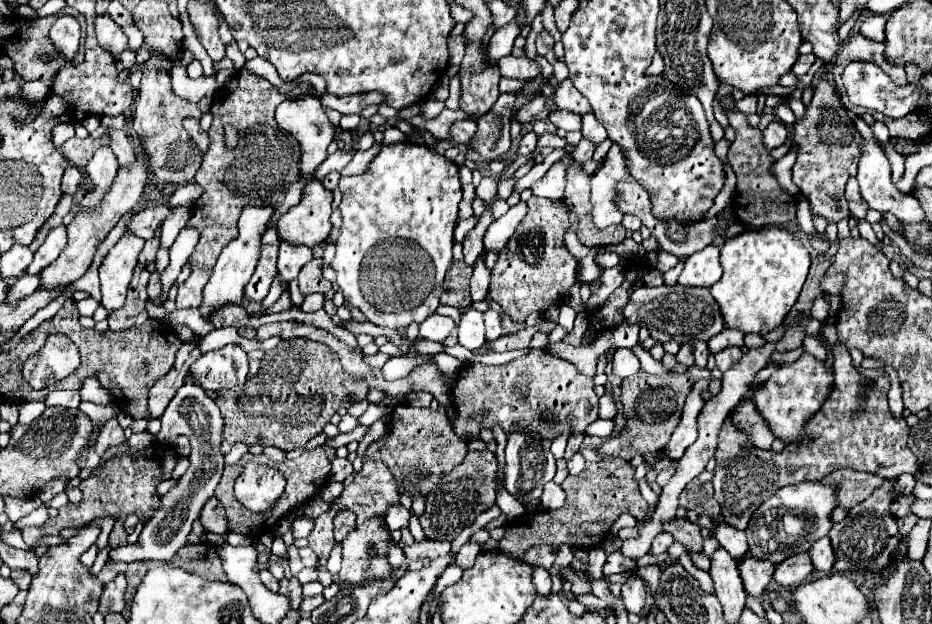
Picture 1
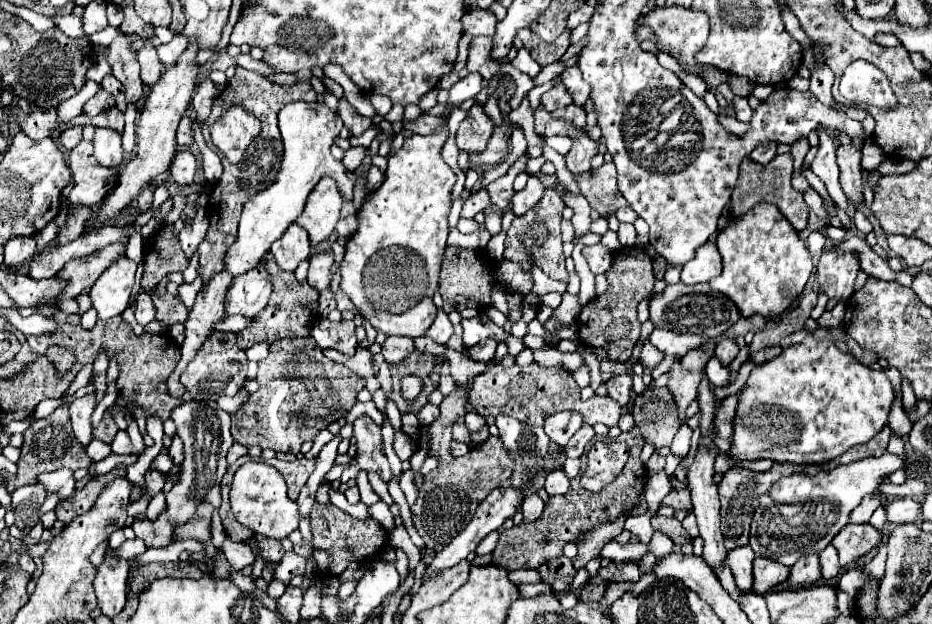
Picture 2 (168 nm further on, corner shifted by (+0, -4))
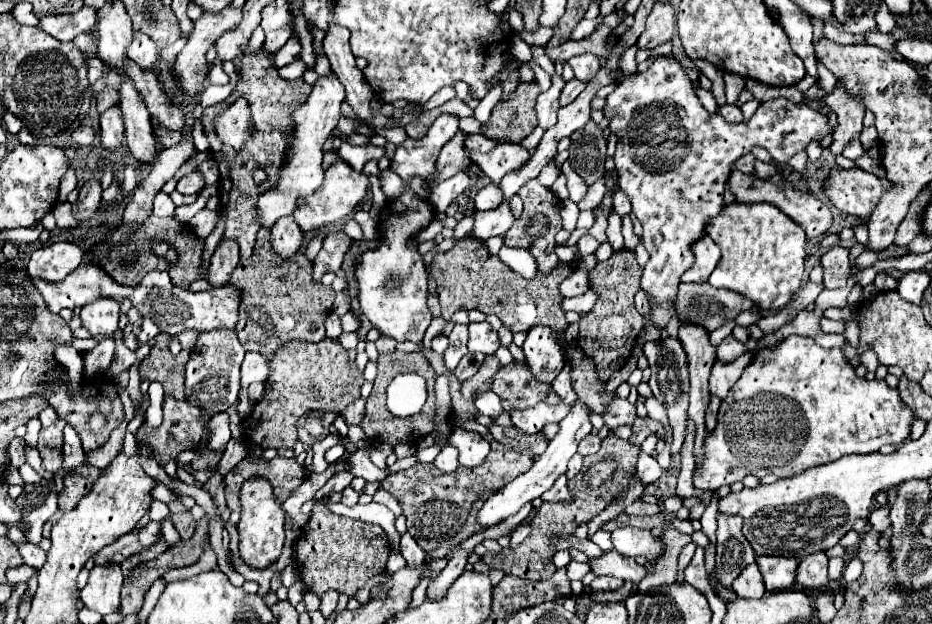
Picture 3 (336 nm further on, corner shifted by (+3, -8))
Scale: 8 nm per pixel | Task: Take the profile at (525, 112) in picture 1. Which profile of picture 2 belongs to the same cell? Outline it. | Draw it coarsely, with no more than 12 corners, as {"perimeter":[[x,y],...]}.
{"perimeter":[[564,85],[552,87],[540,99],[540,107],[556,111],[572,103]]}

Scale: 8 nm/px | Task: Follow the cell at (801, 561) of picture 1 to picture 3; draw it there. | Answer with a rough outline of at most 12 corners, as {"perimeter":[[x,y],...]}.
{"perimeter":[[823,551],[803,557],[797,583],[803,589],[829,583]]}

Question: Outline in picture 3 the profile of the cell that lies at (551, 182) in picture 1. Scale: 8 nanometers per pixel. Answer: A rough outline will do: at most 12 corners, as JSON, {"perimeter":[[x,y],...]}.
{"perimeter":[[509,203],[475,211],[471,235],[489,239],[513,225]]}

